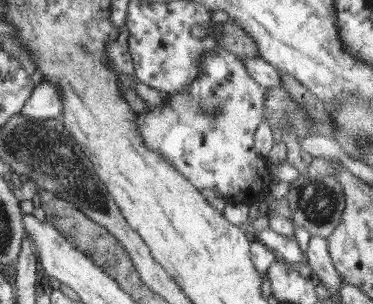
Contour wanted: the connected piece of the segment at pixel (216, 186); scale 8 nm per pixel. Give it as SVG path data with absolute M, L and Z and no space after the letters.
M220 46L211 51L202 58L199 68L202 74L199 77L189 82L183 90L167 94L163 106L148 105L146 112L139 113L139 133L147 147L159 151L195 187L213 189L225 197L230 196L237 203L251 206L265 200L265 194L270 192L271 176L269 182L265 180L267 160L257 158L253 152L253 134L263 121L266 87L255 81L246 64L235 54Z

